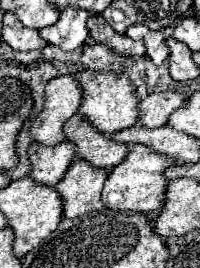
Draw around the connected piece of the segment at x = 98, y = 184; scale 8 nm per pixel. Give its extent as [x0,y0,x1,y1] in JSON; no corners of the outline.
[55,158,109,218]

